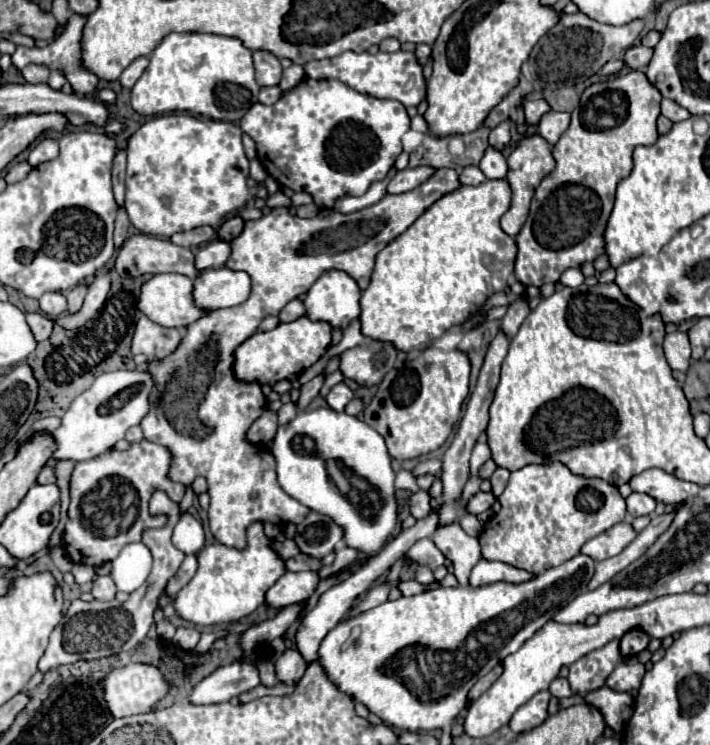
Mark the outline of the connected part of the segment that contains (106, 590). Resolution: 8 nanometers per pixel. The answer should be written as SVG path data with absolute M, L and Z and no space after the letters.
M98 576L92 582L92 596L98 600L114 600L116 596L116 584L110 576Z

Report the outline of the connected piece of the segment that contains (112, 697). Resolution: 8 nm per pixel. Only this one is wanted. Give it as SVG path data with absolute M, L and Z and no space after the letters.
M130 662L130 664L124 664L124 666L114 666L104 676L104 682L102 682L102 692L104 692L108 712L114 718L152 712L156 708L158 700L168 694L168 690L170 690L170 682L164 678L162 670L158 666L136 664L136 662Z

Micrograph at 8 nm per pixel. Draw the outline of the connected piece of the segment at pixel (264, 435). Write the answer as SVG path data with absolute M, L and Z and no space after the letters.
M266 410L266 412L250 426L246 438L248 438L248 442L252 442L252 444L264 446L264 444L268 444L268 442L274 438L276 428L278 428L278 416L276 416L276 412Z

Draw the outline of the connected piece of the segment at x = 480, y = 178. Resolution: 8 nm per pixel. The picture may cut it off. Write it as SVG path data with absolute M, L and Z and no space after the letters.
M466 166L464 172L460 174L460 182L462 182L464 186L478 186L478 184L482 184L484 180L486 180L486 176L482 174L482 170L480 170L478 166Z

